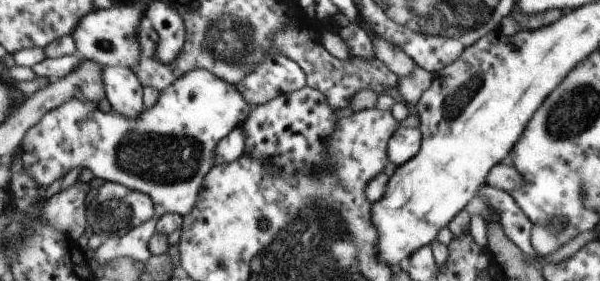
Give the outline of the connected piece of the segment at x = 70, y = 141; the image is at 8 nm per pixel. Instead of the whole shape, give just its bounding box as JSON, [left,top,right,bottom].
[20,69,253,220]

